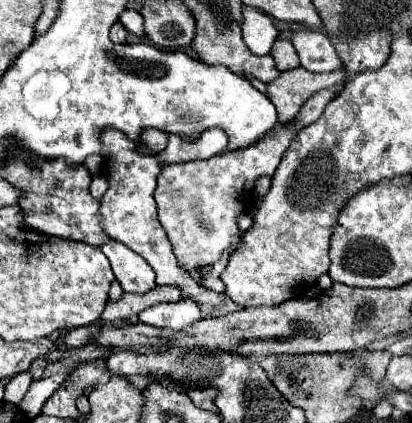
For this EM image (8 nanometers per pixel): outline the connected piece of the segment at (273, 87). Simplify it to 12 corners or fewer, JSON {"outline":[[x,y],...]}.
{"outline":[[345,70],[281,72],[267,84],[279,122],[287,124],[319,90],[347,78]]}

